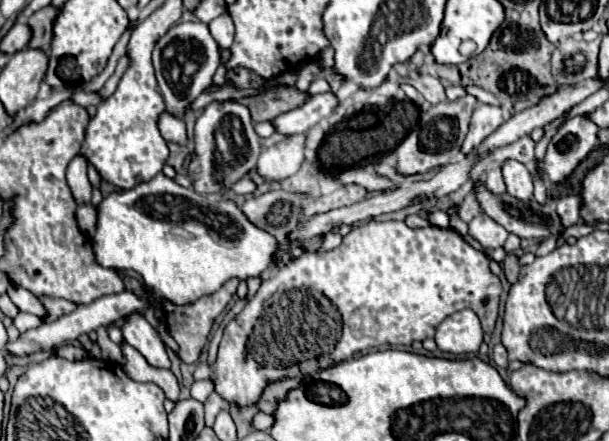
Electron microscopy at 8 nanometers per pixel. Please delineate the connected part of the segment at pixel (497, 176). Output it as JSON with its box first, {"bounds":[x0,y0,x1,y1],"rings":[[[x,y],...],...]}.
{"bounds":[486,167,506,195],"rings":[[[494,167],[486,173],[486,189],[494,195],[502,195],[506,191],[506,185],[504,185],[504,179],[502,179],[502,171],[500,167]]]}

